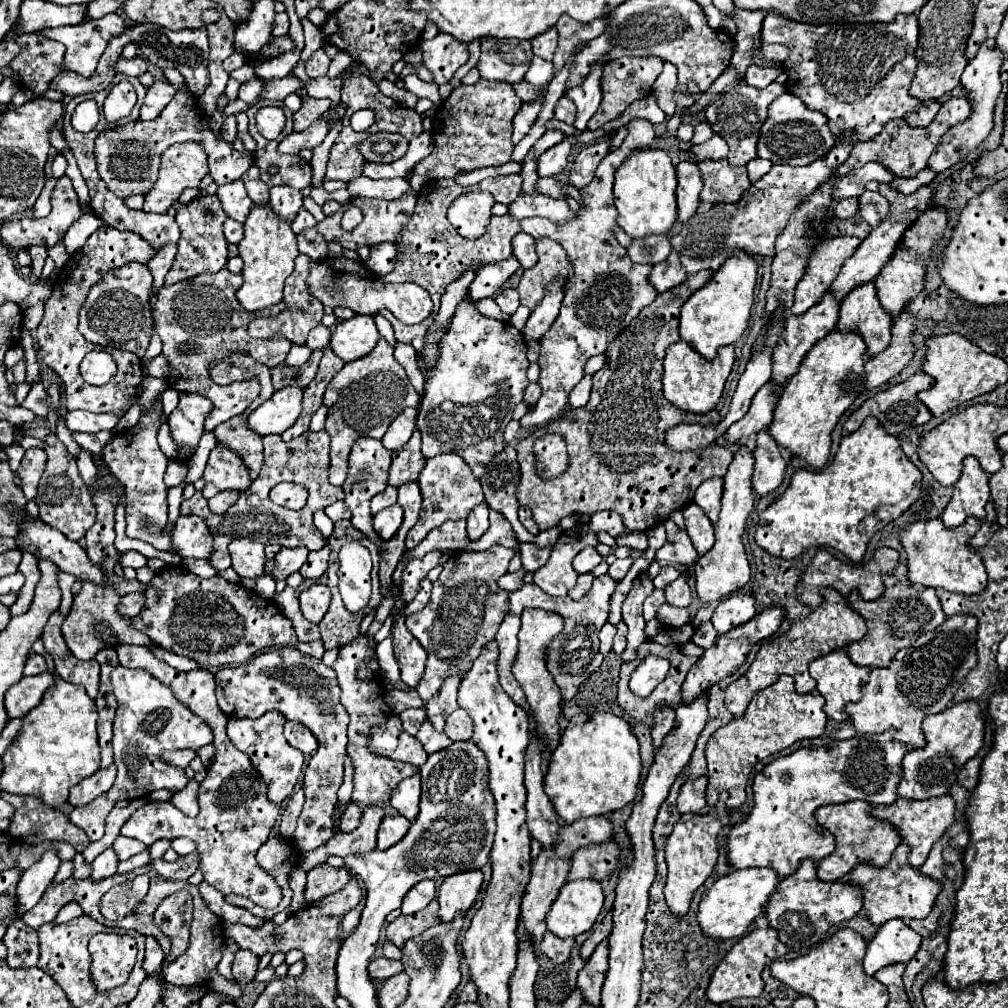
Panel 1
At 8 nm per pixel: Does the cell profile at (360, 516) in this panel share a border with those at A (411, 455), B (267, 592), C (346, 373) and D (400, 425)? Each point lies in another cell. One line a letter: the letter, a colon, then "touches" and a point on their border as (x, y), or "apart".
A: touches (389, 468)
B: apart
C: touches (350, 451)
D: touches (385, 446)

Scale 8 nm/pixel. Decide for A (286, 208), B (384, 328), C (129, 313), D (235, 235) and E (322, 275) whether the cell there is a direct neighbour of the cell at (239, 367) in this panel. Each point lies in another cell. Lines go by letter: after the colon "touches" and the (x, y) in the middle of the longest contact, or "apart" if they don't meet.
A: apart
B: apart
C: apart
D: apart
E: apart

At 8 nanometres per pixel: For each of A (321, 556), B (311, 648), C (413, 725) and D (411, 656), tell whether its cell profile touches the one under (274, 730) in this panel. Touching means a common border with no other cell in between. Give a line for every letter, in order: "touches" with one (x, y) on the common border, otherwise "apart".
A: apart
B: apart
C: apart
D: apart

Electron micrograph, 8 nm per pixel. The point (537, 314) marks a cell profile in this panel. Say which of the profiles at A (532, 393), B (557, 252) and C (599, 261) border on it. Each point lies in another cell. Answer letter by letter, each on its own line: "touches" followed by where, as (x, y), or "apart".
A: apart
B: touches (544, 294)
C: touches (557, 316)

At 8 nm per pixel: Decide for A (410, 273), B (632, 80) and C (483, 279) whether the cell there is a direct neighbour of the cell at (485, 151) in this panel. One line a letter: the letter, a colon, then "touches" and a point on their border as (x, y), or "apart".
A: touches (442, 178)
B: apart
C: apart

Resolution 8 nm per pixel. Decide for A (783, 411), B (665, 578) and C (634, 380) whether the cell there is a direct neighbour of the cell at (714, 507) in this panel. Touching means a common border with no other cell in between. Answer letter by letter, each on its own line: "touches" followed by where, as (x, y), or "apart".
A: apart
B: apart
C: touches (702, 482)

